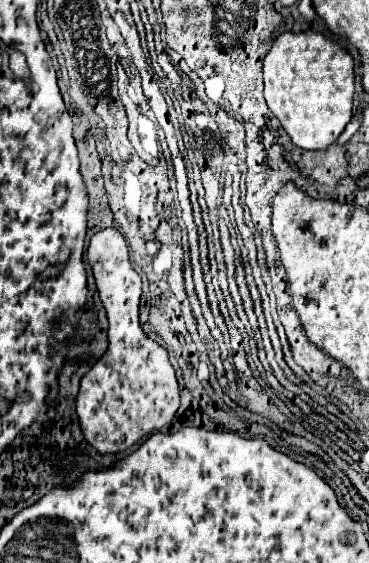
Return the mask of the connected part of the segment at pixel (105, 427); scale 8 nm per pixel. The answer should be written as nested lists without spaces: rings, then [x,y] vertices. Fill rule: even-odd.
[[[99,230],[87,248],[99,298],[109,318],[107,352],[81,378],[77,394],[77,416],[85,440],[101,454],[131,448],[141,438],[169,424],[179,408],[179,384],[167,350],[151,340],[139,324],[141,278],[131,268],[129,248],[121,232]]]

